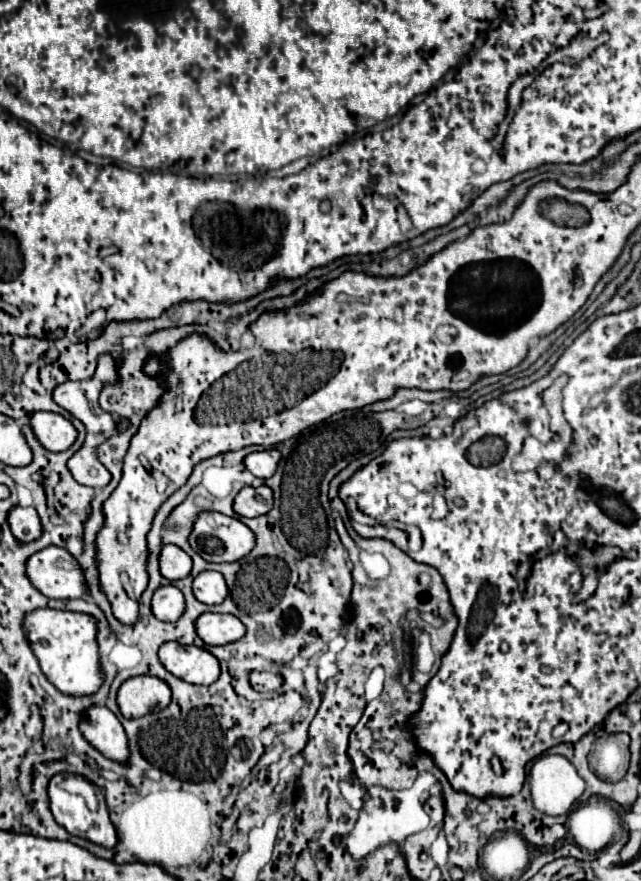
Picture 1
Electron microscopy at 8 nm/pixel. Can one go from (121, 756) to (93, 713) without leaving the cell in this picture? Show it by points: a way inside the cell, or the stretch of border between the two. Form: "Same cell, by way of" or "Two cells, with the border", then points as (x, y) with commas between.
Same cell, by way of (107, 732)

